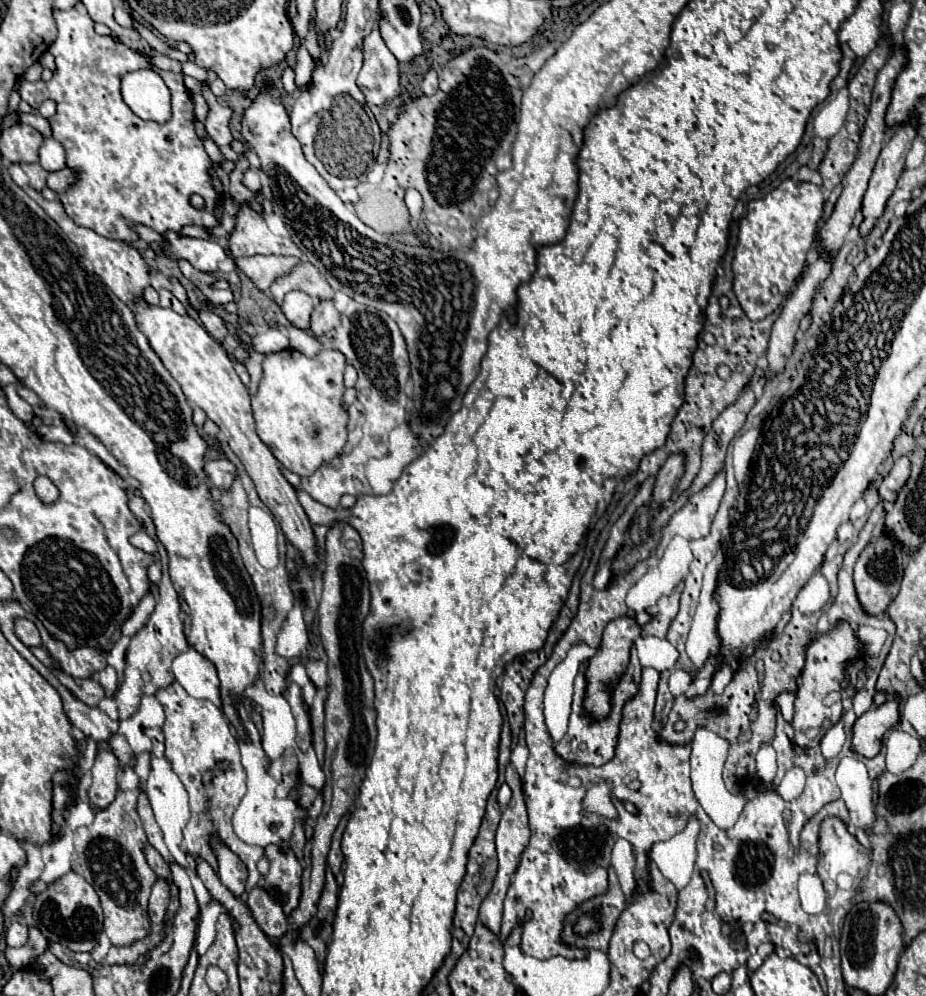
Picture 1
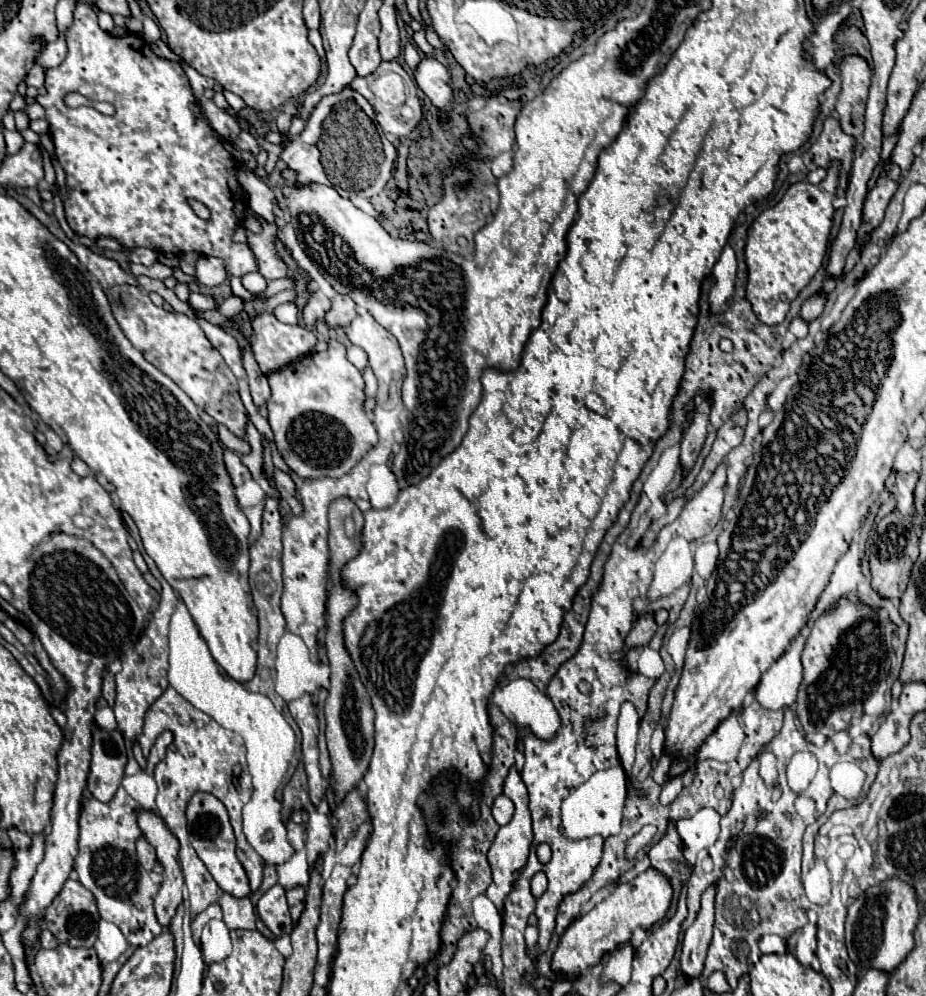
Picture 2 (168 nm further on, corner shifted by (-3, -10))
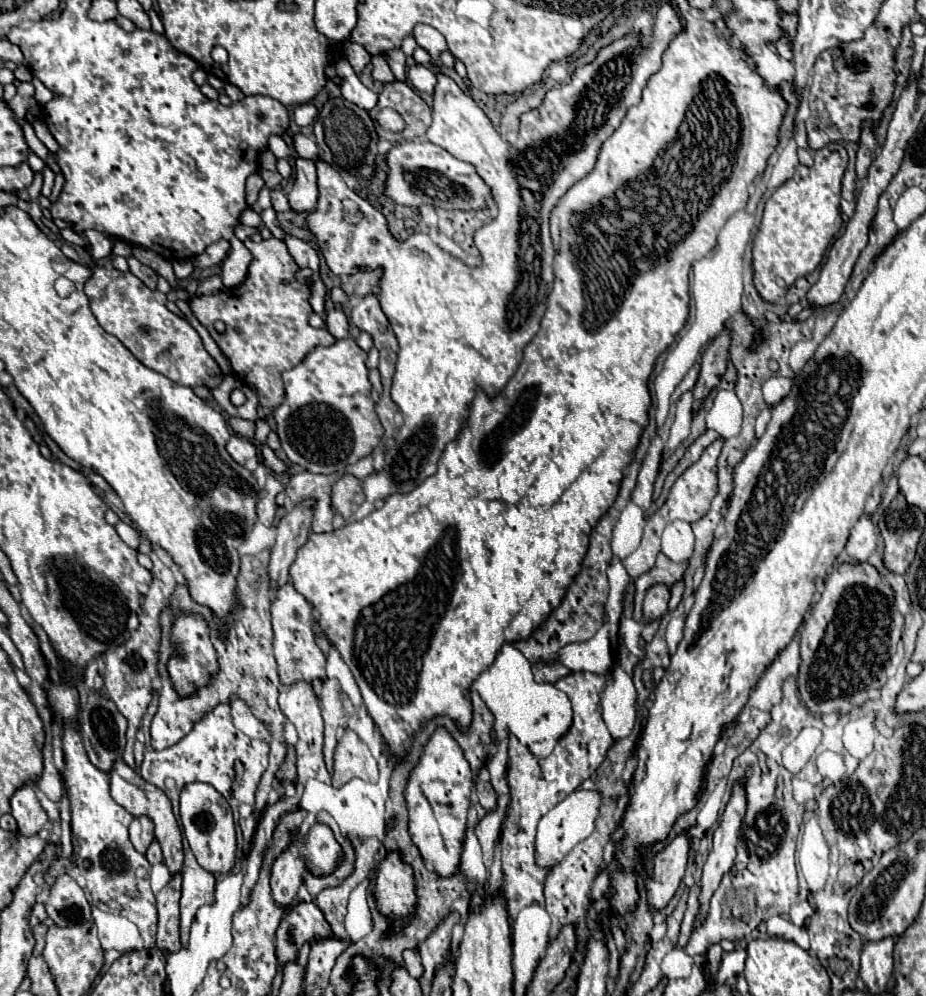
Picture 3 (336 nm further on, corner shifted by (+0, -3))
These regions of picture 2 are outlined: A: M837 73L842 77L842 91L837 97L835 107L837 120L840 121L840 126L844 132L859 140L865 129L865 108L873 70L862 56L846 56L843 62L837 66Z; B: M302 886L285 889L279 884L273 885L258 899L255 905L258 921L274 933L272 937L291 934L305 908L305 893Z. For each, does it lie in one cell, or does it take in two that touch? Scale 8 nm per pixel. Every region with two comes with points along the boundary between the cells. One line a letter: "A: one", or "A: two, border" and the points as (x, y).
A: one
B: two, border (285, 889), (284, 893), (288, 911), (294, 922)

